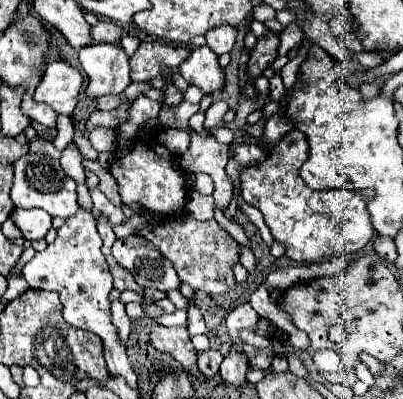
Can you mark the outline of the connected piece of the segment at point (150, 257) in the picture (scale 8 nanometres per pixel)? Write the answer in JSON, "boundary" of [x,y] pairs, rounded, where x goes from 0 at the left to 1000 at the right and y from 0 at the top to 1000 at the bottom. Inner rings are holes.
{"boundary":[[[325,589],[315,599],[290,599],[280,609],[280,644],[300,669],[325,679],[340,709],[360,724],[395,724],[414,734],[449,714],[429,659],[360,594]]]}

